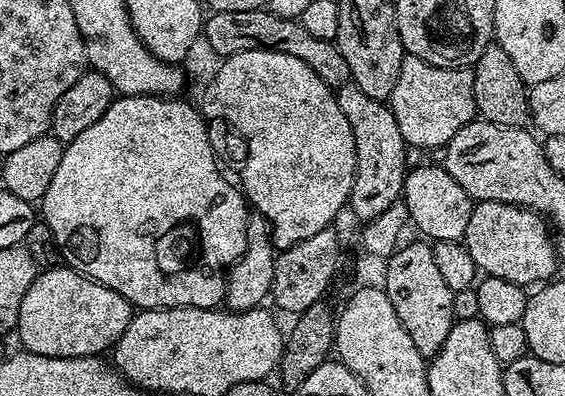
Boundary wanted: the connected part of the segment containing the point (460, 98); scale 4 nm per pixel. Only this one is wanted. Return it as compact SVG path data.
M403 56L400 75L388 102L407 146L441 150L468 122L475 120L474 74L469 68L436 67L419 57Z

